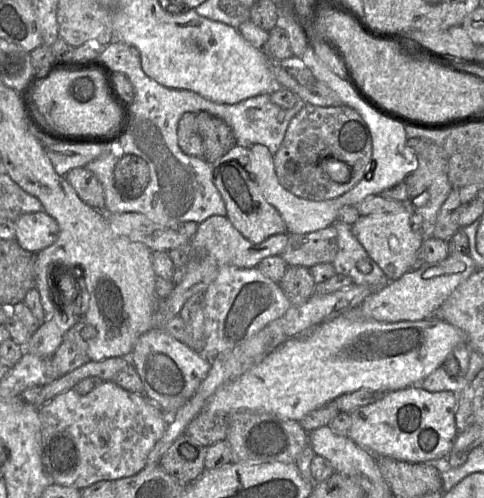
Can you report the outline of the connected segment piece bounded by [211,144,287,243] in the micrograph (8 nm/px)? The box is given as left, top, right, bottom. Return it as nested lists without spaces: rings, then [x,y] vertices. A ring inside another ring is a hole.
[[[236,144],[229,152],[211,163],[211,171],[212,181],[226,206],[226,217],[246,239],[252,243],[260,243],[272,235],[287,233],[281,215],[266,201],[252,172],[250,147]]]

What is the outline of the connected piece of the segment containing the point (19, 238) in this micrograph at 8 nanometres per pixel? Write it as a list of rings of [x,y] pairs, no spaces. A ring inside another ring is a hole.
[[[45,211],[24,214],[14,223],[15,240],[32,253],[38,253],[51,246],[58,238],[58,223]]]

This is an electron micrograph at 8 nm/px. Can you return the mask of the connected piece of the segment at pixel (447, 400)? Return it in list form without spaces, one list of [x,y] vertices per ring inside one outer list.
[[[409,387],[389,392],[380,399],[350,413],[349,437],[373,455],[411,463],[443,459],[457,439],[455,412],[457,394],[451,391],[429,392]]]

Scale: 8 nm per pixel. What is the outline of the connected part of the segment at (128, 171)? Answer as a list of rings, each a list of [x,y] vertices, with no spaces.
[[[124,154],[114,168],[114,185],[119,194],[128,200],[136,199],[144,192],[150,180],[146,161],[133,154]]]

